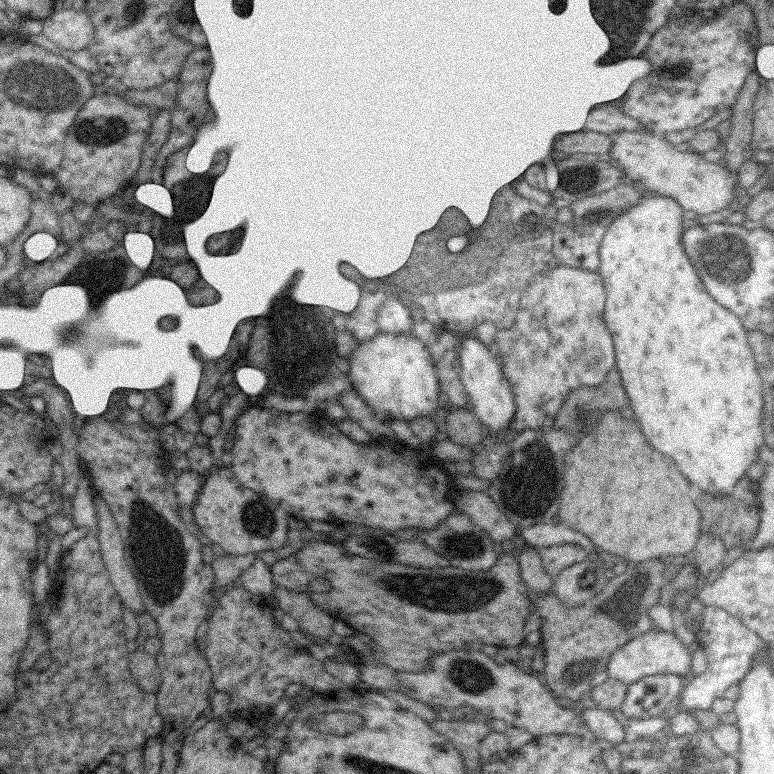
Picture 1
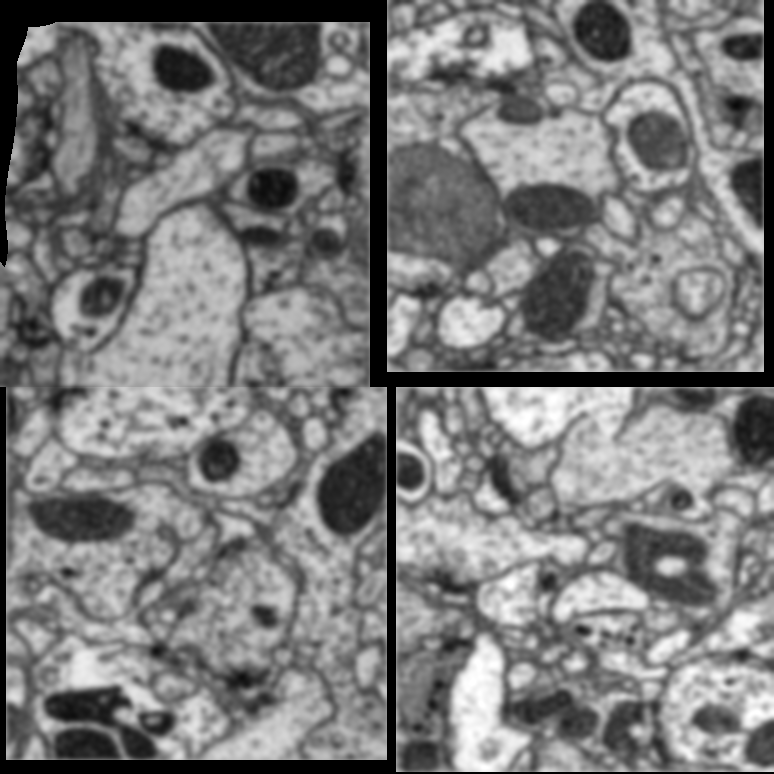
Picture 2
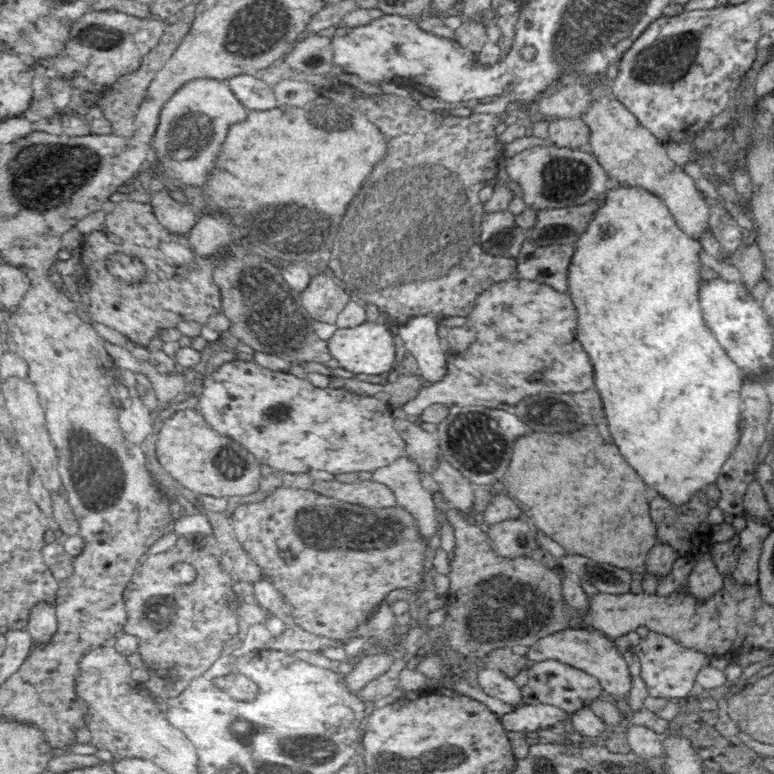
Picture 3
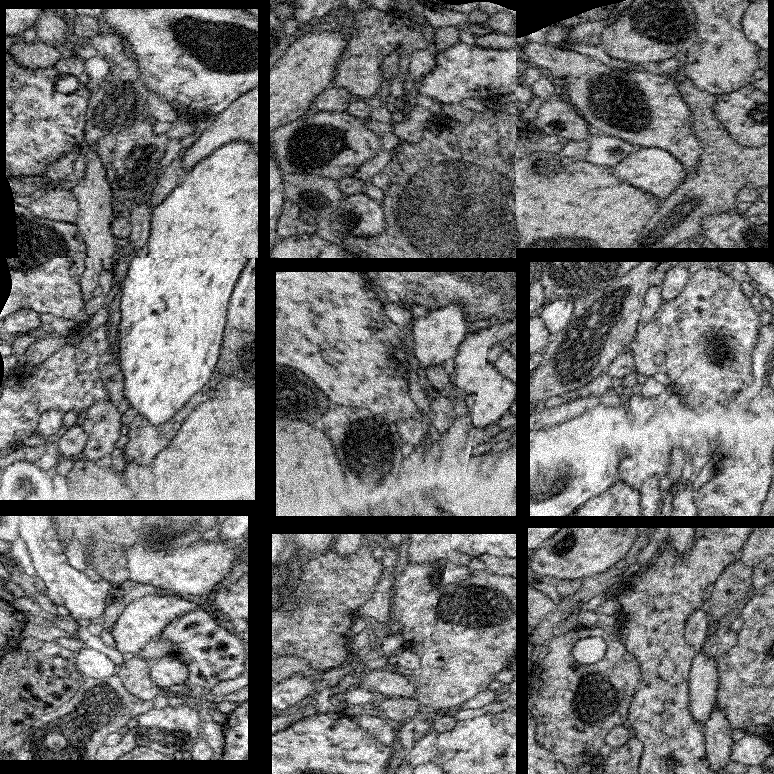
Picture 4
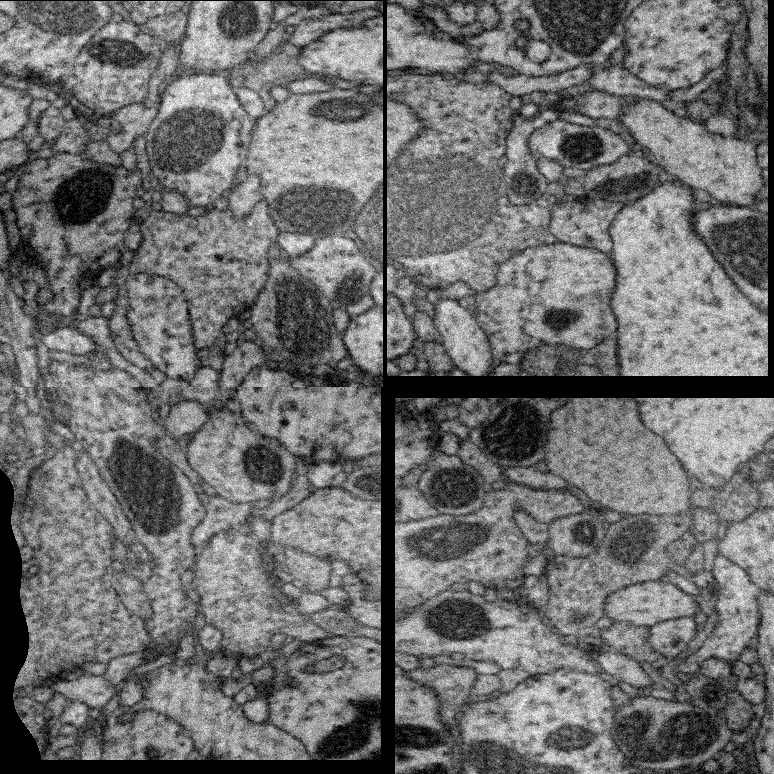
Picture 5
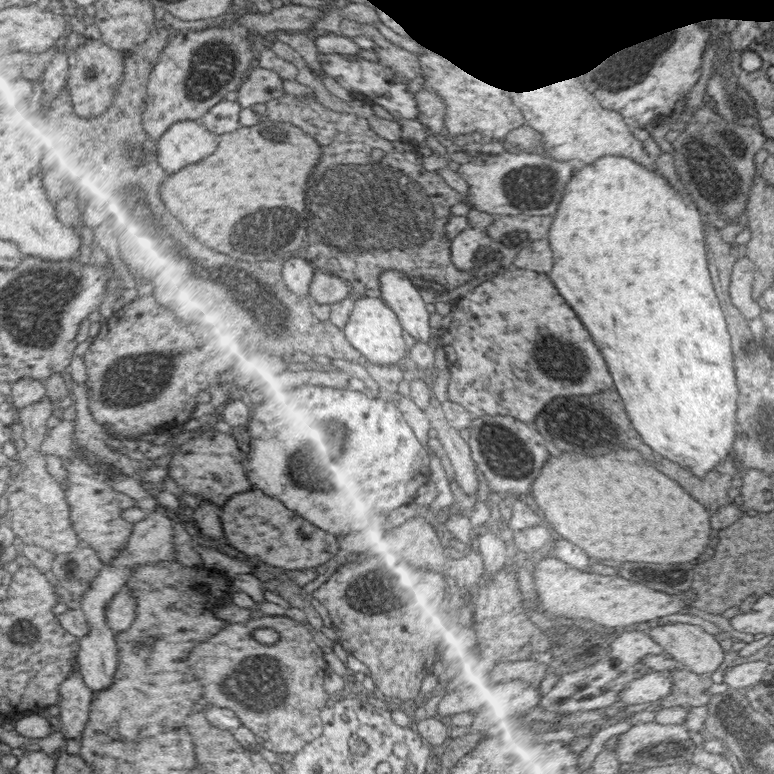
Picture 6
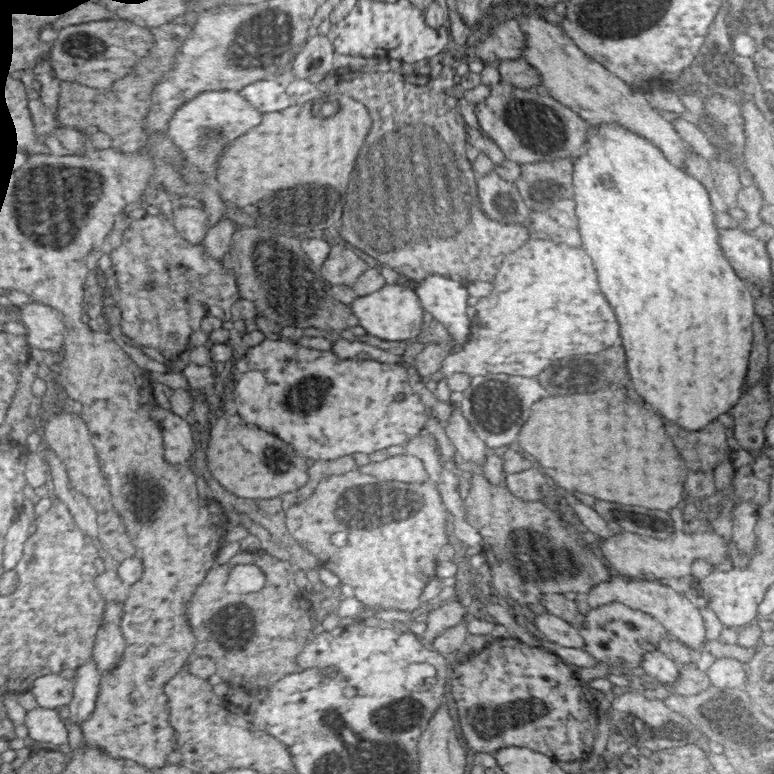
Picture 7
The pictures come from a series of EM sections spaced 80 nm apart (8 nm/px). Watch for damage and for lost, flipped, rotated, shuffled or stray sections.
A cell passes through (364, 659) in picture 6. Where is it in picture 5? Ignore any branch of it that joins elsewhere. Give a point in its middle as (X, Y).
(407, 561)

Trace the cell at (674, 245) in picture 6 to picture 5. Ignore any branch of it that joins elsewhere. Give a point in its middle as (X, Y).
(702, 361)

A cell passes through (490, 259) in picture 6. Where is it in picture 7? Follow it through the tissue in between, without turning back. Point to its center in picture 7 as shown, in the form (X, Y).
(496, 198)

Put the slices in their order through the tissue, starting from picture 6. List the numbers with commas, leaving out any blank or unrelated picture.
6, 4, 7, 3, 2, 1, 5

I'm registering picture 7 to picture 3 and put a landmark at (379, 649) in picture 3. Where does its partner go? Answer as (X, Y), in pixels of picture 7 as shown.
(442, 605)

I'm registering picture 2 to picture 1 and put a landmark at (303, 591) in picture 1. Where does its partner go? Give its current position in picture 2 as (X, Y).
(180, 539)

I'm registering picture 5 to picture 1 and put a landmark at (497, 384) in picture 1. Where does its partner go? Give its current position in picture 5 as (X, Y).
(467, 327)

